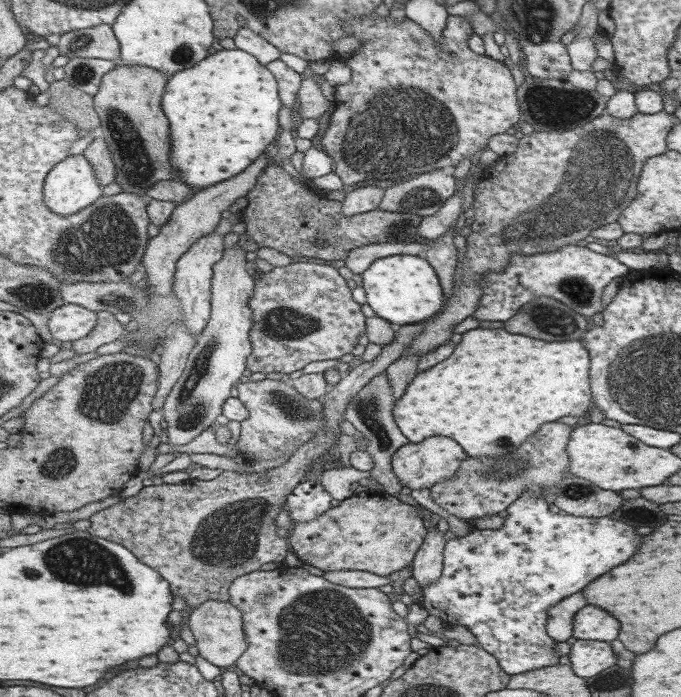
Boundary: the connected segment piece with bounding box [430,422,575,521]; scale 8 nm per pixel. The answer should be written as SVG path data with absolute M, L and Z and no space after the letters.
M551 422L543 424L527 444L519 446L503 456L485 456L473 459L467 456L454 475L442 483L436 483L430 489L435 504L462 520L483 520L483 516L505 512L519 498L529 491L541 495L541 487L553 488L562 478L568 476L569 459L565 453L567 440L575 426Z

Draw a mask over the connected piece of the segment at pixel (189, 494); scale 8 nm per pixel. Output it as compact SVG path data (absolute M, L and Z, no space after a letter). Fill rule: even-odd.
M427 321L400 326L396 331L393 340L382 346L380 353L369 362L363 362L344 374L341 378L329 387L327 394L318 400L323 404L323 416L326 424L323 425L321 433L315 434L311 441L307 441L302 448L294 452L287 462L265 470L262 473L236 473L232 471L212 474L210 478L193 480L189 479L181 484L161 484L149 485L139 492L138 495L127 498L117 505L107 507L97 514L90 515L90 533L99 538L115 541L117 544L126 545L131 552L134 552L139 560L151 566L151 568L167 576L171 580L173 590L187 603L187 608L195 608L207 600L217 600L225 602L229 599L230 584L238 576L257 571L263 568L263 564L277 562L282 564L291 556L290 541L287 534L279 529L279 512L283 512L287 496L303 480L305 471L308 470L315 459L324 457L325 449L332 444L337 444L337 437L340 434L339 422L343 419L344 410L349 399L369 382L370 378L379 375L394 360L404 354L408 344L424 328ZM267 476L267 480L260 484L258 478Z

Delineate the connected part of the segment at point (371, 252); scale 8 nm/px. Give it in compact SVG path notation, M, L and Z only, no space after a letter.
M378 242L377 244L367 244L346 253L343 266L349 268L352 274L361 274L376 258L384 256L402 255L422 255L424 245L420 243L403 242Z

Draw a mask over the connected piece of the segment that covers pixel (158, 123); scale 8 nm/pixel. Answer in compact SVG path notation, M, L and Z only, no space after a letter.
M117 64L117 66L108 72L103 77L102 87L100 88L100 92L94 97L94 106L97 108L98 113L102 116L102 124L101 128L103 129L103 134L105 140L110 144L109 148L112 150L112 157L117 165L117 176L116 182L121 186L121 189L128 193L133 193L144 198L147 198L147 191L150 188L154 187L154 184L166 182L166 180L173 180L178 176L175 176L175 170L167 164L167 152L169 152L169 128L167 128L167 118L163 116L163 106L161 106L161 100L163 100L163 88L165 88L165 82L167 82L168 78L166 74L163 74L160 70L151 67L144 66L127 66L123 64Z

